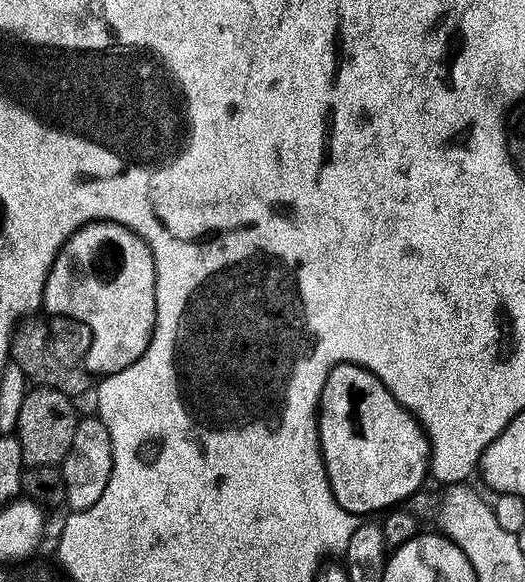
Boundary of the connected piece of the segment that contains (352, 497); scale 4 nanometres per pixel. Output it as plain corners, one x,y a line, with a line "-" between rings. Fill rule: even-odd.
336,365
334,369
330,371
327,375
327,379
325,380
325,386
321,388
321,400
319,402
319,408
317,410
317,438
321,441
321,458
325,460
325,474
327,475
327,479
329,480
329,486
331,487
331,491
333,492
333,497
337,501
338,510
344,511
345,509
349,513
377,513
380,514
382,511
388,511
394,507
400,506
402,503
405,503
405,500
408,499
409,496
412,495
413,492
416,491
417,488
420,487
421,484
424,483
425,477
427,481
427,474
429,473
429,440
425,438
425,430
421,427
421,422
417,420
416,417
413,416
409,410
405,409
401,406
400,403
395,399
395,395
391,395
391,391
387,391
387,387
383,382
381,382
375,374
373,374
370,369
363,369
360,365

